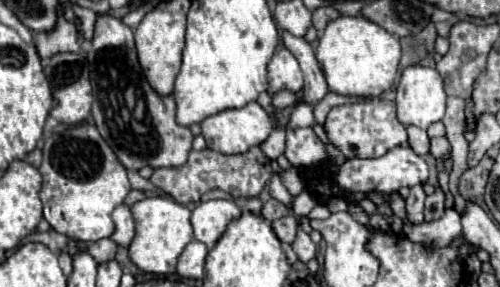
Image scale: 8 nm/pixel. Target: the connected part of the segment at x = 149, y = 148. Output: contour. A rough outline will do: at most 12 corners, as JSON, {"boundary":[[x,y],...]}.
{"boundary":[[96,20],[98,132],[128,170],[182,166],[192,132],[136,58],[134,32]]}

